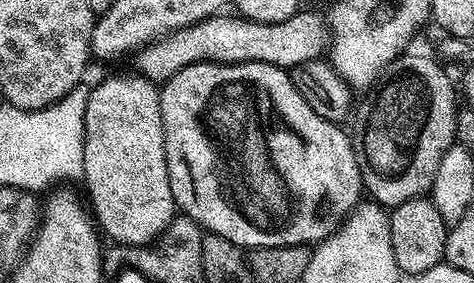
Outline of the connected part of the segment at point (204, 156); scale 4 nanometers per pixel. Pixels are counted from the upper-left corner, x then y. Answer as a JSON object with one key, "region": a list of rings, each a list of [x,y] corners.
{"region":[[[265,62],[194,64],[173,74],[173,78],[169,78],[159,88],[159,101],[165,138],[165,166],[169,170],[169,190],[173,190],[176,209],[193,222],[197,222],[204,233],[225,238],[241,248],[280,248],[290,244],[311,246],[334,234],[364,195],[363,179],[357,166],[352,137],[348,133],[346,136],[340,125],[321,118],[321,114],[313,111],[313,106],[309,106],[309,102],[301,98],[297,86],[293,86],[291,73],[286,68],[278,68]]]}

